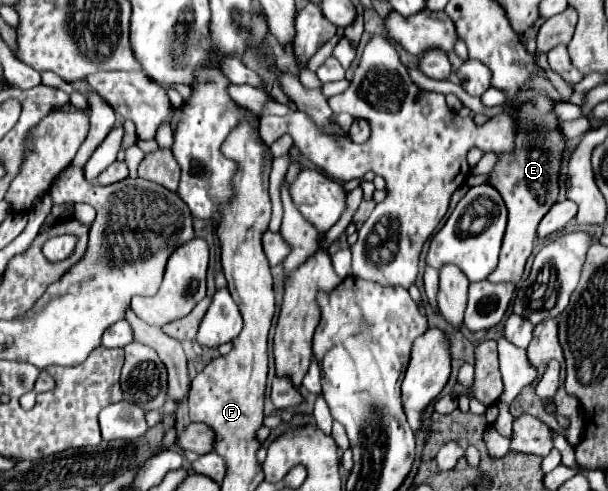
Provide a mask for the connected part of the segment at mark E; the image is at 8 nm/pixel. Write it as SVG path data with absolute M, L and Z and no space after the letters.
M537 97L533 103L521 107L521 115L517 117L517 141L515 151L511 155L499 155L499 163L491 171L489 183L501 193L507 209L509 223L503 237L503 247L499 255L497 269L487 277L491 283L517 283L523 275L525 263L533 251L535 231L543 215L557 201L559 185L559 161L565 141L557 133L557 117L551 113L553 101Z

